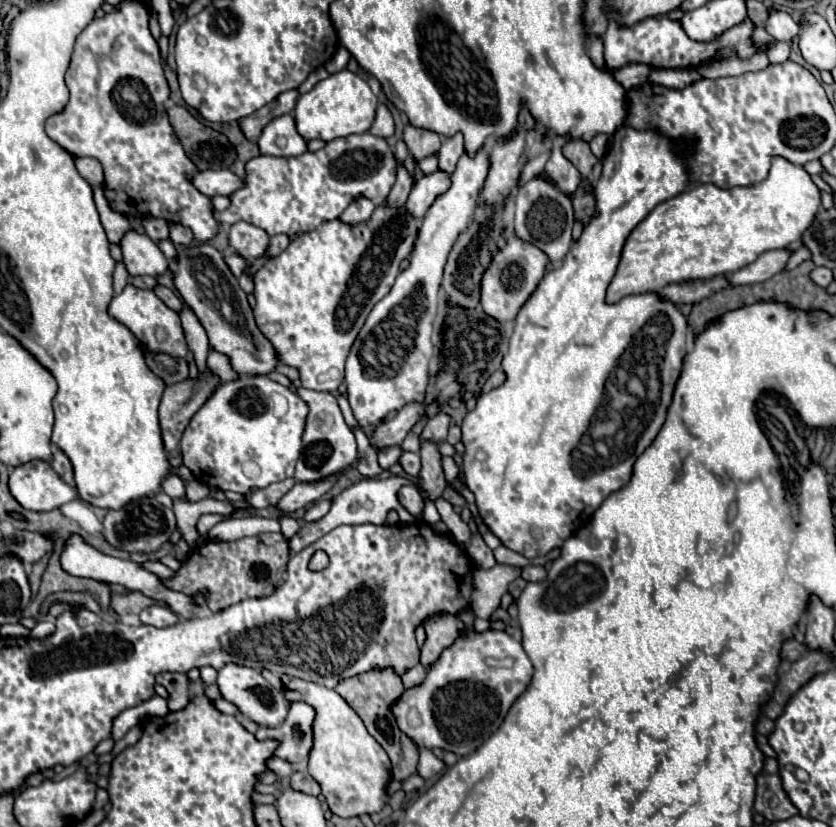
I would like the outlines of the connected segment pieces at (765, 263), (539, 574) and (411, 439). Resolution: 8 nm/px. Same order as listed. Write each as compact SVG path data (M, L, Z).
M781 248L781 250L769 250L769 252L763 252L755 262L747 264L745 268L733 272L729 276L729 284L735 286L735 284L755 284L755 282L765 282L769 280L771 276L783 272L787 268L787 262L791 258L791 250L787 248Z
M529 564L529 566L521 568L521 578L527 582L539 582L539 580L543 580L543 576L547 576L547 570L543 566Z
M423 416L413 428L411 428L411 432L409 432L409 436L405 438L405 442L401 444L401 448L403 450L409 450L409 452L419 452L419 446L421 446L421 440L419 440L419 434L421 434L421 430L423 430L423 426L425 426L425 422L427 422L427 416Z

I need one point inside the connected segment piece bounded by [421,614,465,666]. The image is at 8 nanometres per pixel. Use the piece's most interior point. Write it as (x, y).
(440, 629)

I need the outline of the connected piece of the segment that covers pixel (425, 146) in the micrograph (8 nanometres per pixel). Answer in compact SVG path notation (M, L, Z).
M411 124L405 126L405 136L403 136L409 152L413 158L419 162L427 156L435 156L441 148L441 136L435 132L427 132L421 128L413 128Z

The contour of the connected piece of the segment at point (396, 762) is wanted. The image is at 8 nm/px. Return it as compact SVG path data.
M383 668L383 670L369 670L351 678L345 678L337 684L335 688L337 694L345 698L345 702L359 714L359 718L365 722L369 734L383 746L383 750L391 758L391 774L397 780L407 780L411 774L417 774L417 762L419 762L419 750L417 746L397 728L397 722L391 714L391 704L401 696L403 692L403 682L399 674L393 668Z

